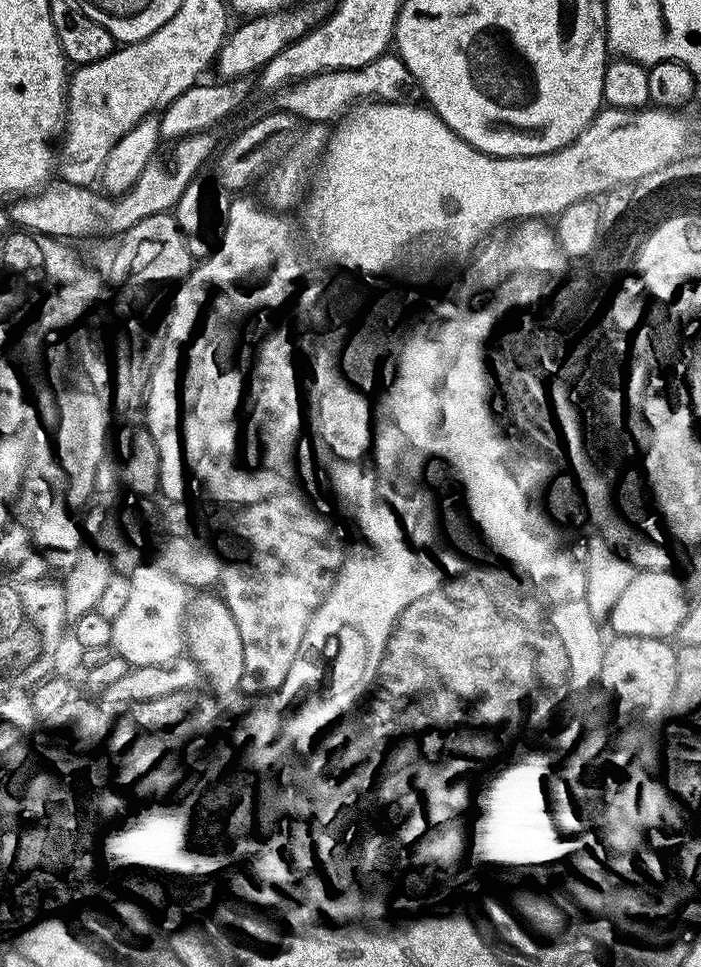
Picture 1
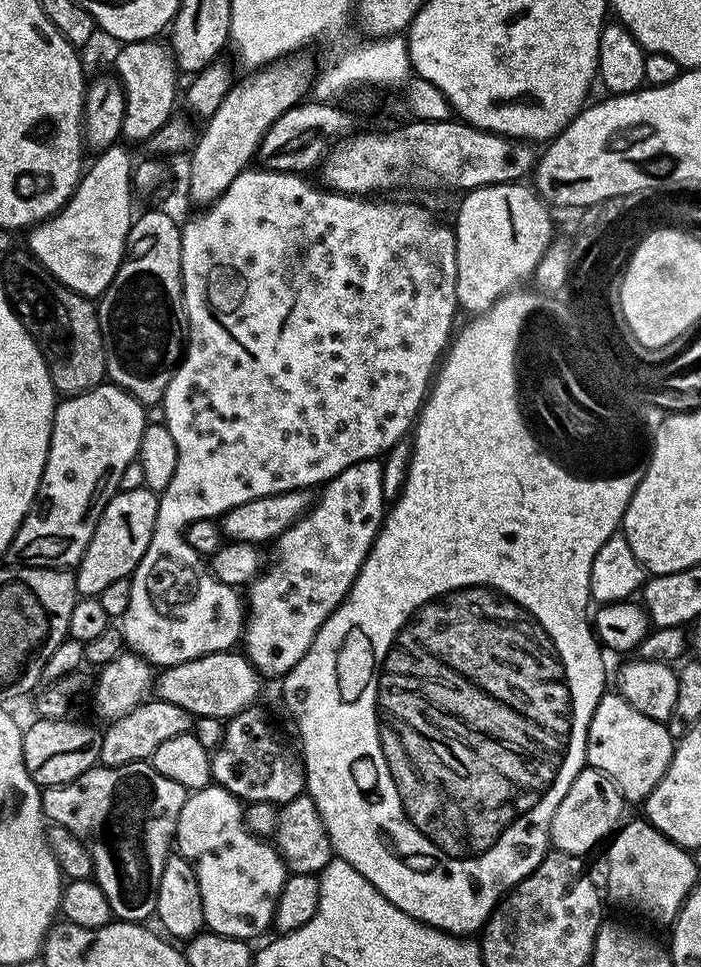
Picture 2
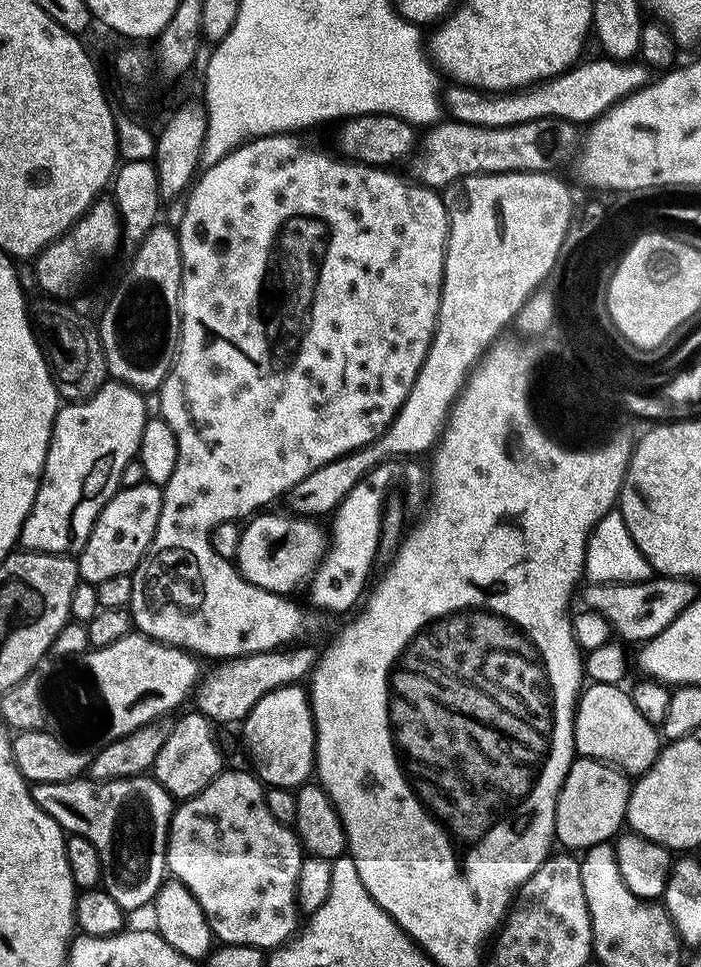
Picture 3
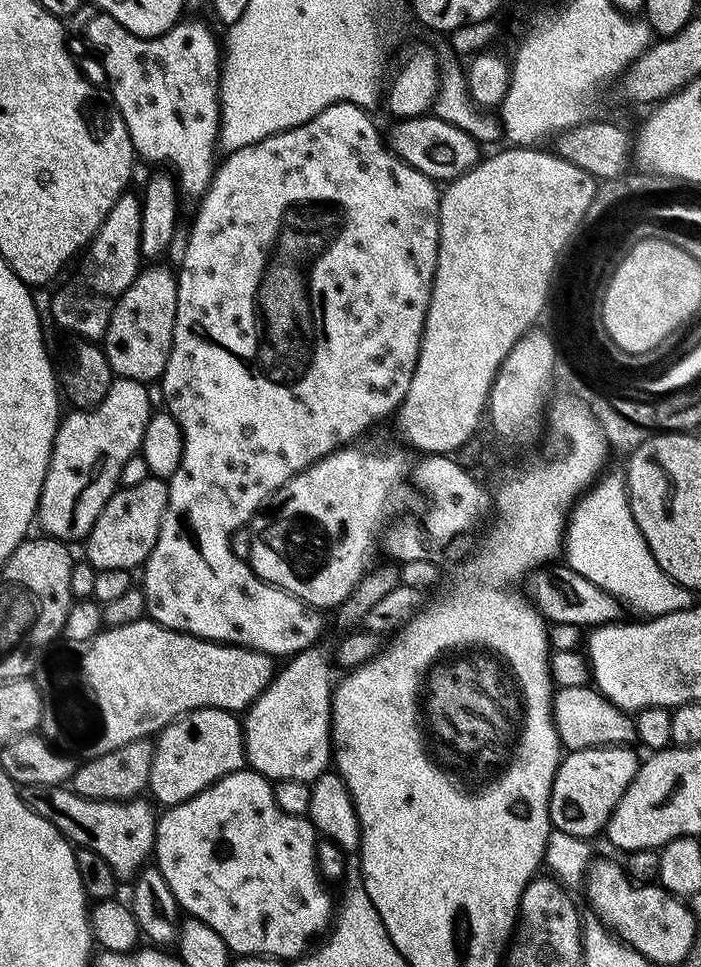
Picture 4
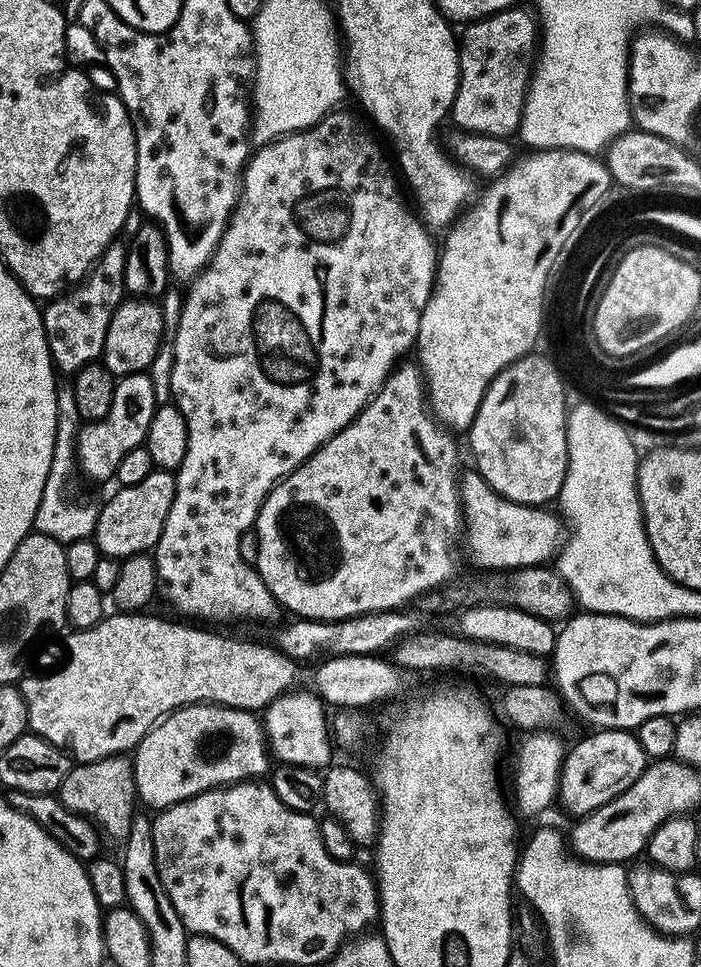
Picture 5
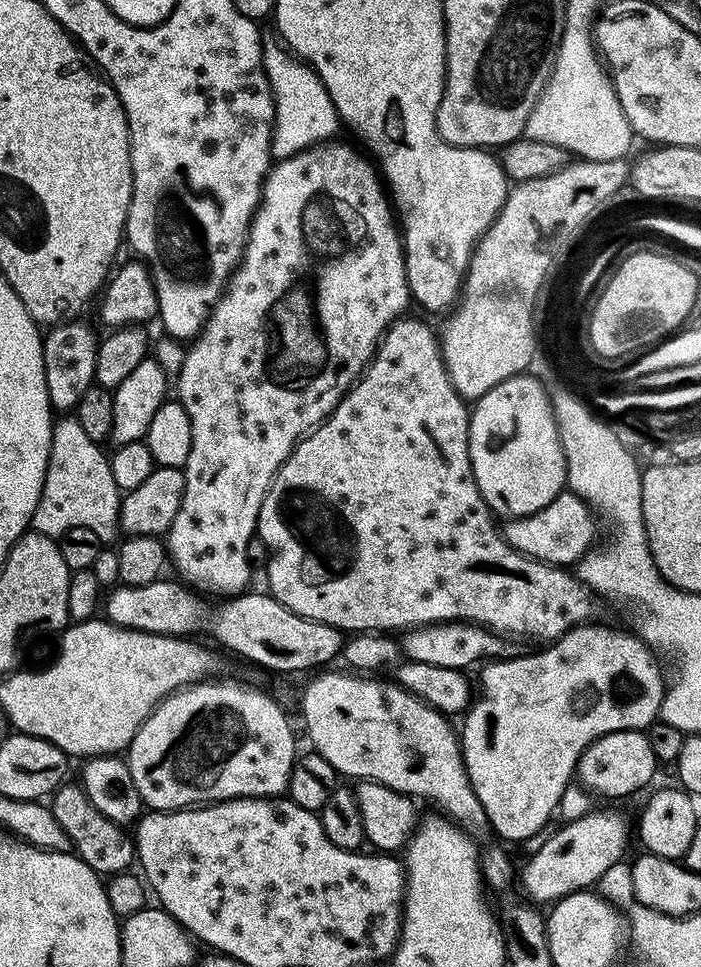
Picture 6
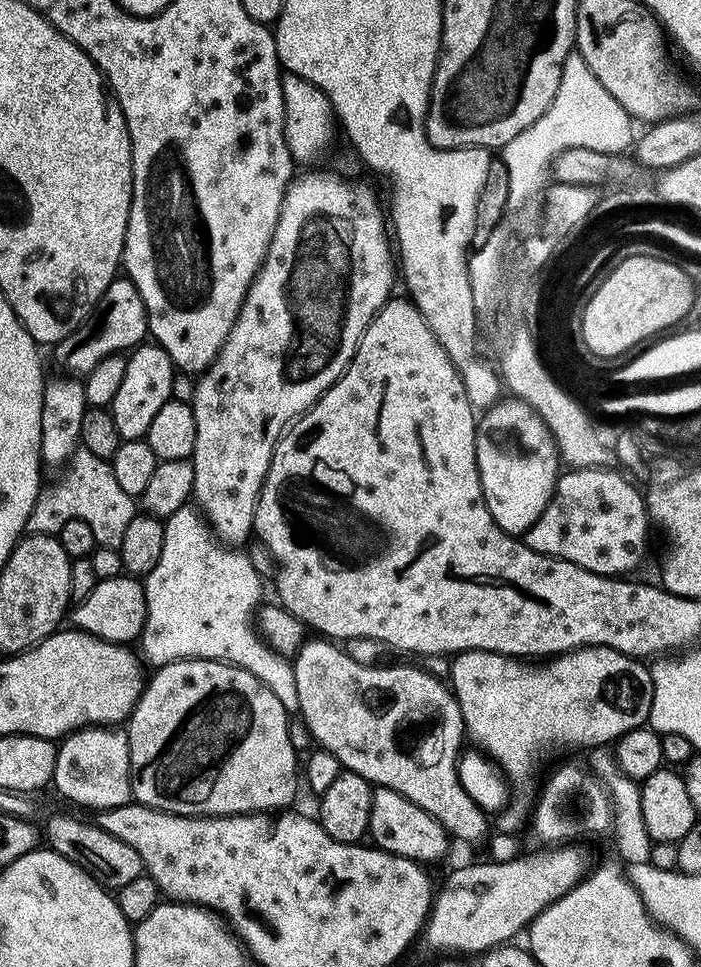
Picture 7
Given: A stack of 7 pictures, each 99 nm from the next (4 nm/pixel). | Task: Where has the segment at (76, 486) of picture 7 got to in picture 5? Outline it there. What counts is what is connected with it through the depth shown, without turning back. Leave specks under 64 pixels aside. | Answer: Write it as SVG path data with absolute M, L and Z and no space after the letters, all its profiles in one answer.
M61 381L56 388L58 418L55 424L54 455L51 458L50 473L43 487L42 502L35 515L33 529L54 538L63 545L70 541L87 539L95 533L98 510L95 505L82 504L72 498L70 487L74 484L74 474L78 470L76 459L76 438L82 427L78 414L78 402L75 401L74 386L71 381Z

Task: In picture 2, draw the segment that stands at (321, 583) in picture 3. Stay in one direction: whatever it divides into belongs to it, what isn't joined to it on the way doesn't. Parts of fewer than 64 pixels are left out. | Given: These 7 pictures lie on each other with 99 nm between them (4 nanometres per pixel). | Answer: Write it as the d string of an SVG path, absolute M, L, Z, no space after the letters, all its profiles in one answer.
M379 459L363 460L354 466L350 466L346 470L342 470L339 474L331 477L323 485L324 493L315 497L315 503L299 520L294 521L288 529L274 540L271 545L272 561L263 565L262 571L257 575L256 579L247 585L246 591L246 619L244 621L244 634L242 637L242 652L247 656L248 661L256 667L261 677L277 676L283 678L288 675L294 666L298 666L298 662L302 662L302 658L306 654L306 650L310 650L310 646L314 642L314 638L318 634L318 630L326 622L326 618L330 618L333 612L341 602L348 596L348 591L354 586L354 582L358 578L358 574L362 570L362 562L366 562L366 558L372 549L372 543L376 541L376 535L380 533L381 523L386 515L386 501L383 496L382 480L383 470Z

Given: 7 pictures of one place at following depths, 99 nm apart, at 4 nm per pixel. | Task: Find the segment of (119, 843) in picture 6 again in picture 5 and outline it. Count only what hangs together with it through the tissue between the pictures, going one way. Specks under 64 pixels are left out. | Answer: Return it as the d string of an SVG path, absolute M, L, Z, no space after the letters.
M127 755L107 756L98 762L85 764L73 763L71 770L66 774L58 789L58 799L66 806L66 810L74 810L74 814L84 816L96 825L105 837L112 840L127 841L132 829L132 818L138 812L138 797L136 795L136 774L131 759Z

